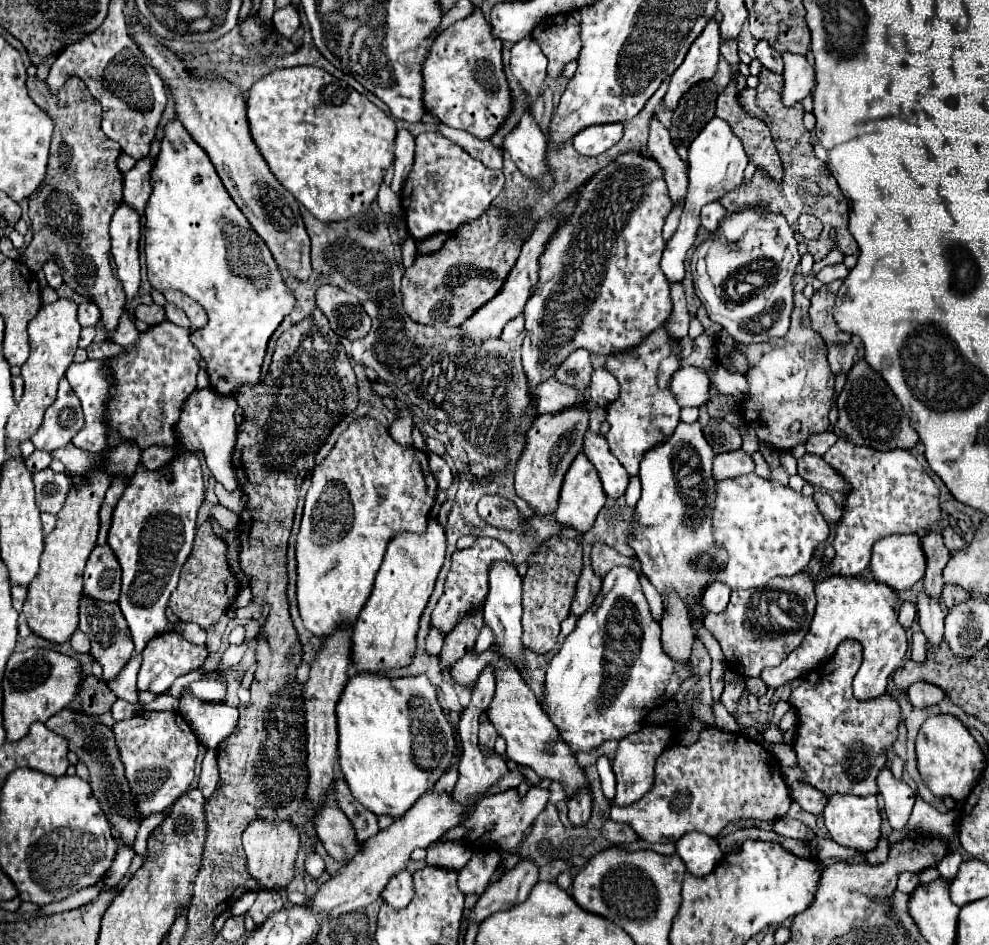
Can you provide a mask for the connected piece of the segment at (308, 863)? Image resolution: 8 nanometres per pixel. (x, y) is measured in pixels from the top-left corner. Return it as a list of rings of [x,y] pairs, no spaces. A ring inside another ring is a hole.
[[[309,852],[305,856],[305,872],[309,876],[313,876],[315,880],[325,872],[325,864],[323,864],[323,858],[317,854],[317,852]]]

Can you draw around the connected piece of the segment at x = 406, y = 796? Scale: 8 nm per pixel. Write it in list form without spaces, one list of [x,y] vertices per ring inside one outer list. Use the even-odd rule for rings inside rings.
[[[353,676],[337,704],[339,764],[353,796],[377,816],[403,816],[447,770],[455,738],[427,676]]]

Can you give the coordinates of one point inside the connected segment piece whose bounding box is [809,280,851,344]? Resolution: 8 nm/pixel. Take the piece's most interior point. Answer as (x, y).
(822, 302)

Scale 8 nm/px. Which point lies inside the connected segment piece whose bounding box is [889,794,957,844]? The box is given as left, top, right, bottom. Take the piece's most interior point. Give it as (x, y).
(924, 817)

